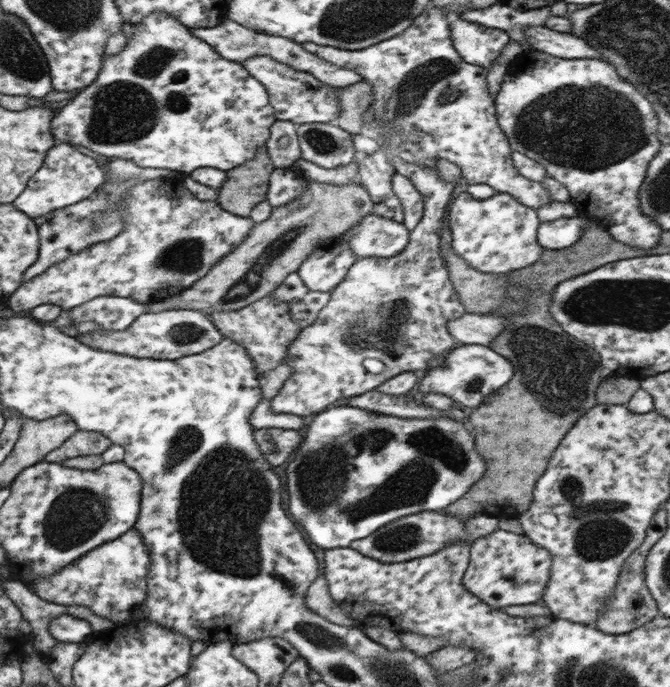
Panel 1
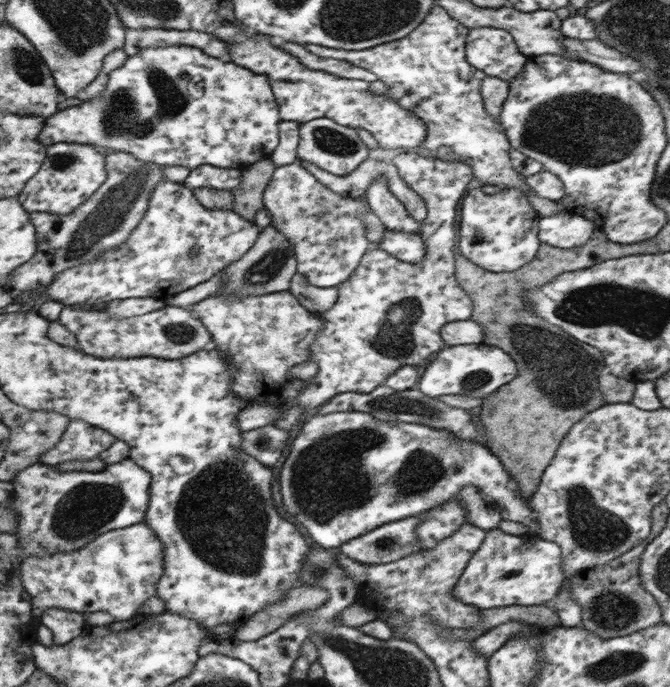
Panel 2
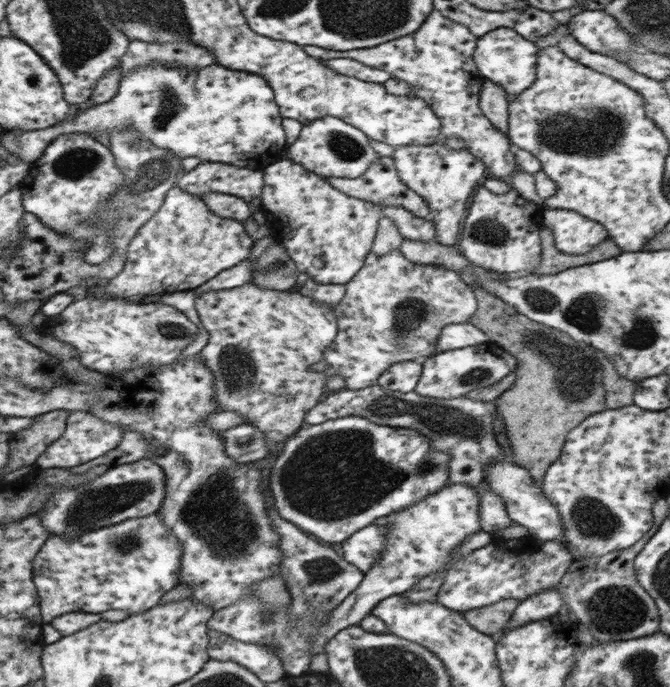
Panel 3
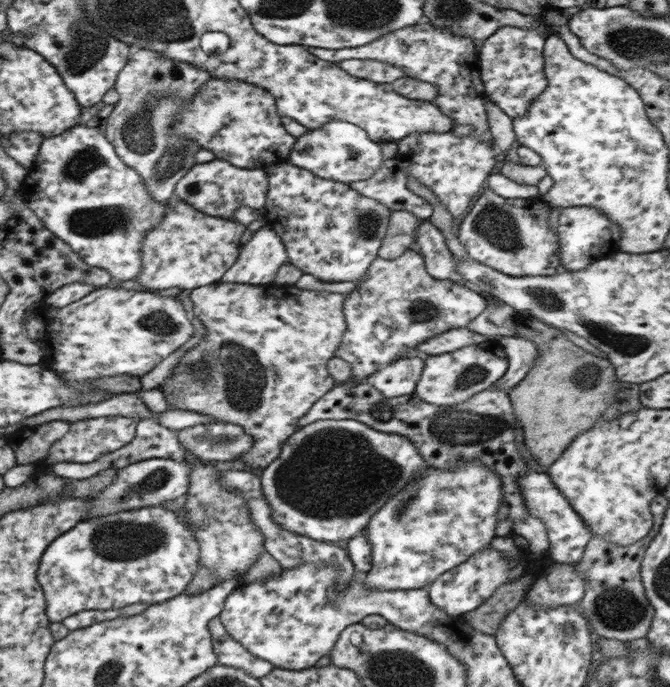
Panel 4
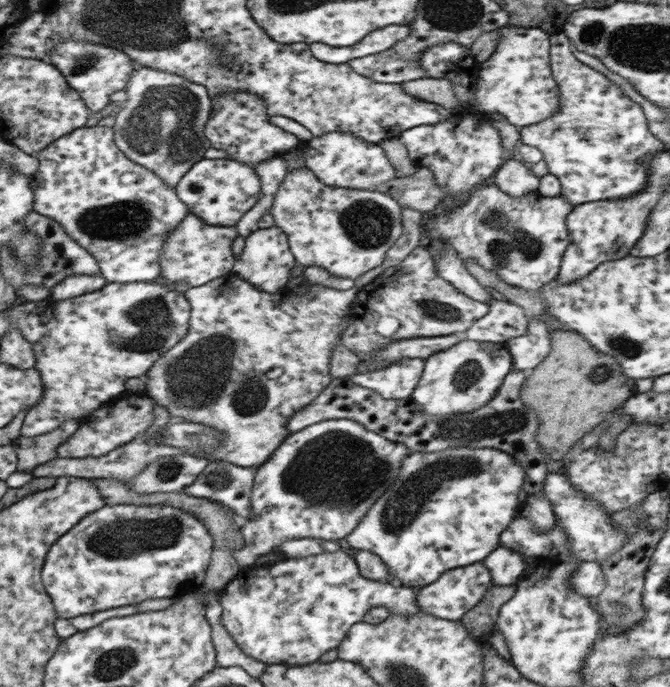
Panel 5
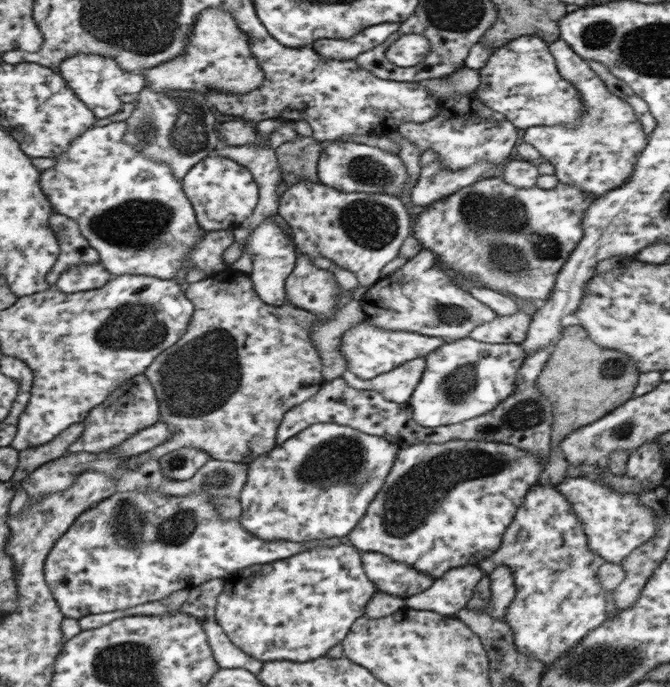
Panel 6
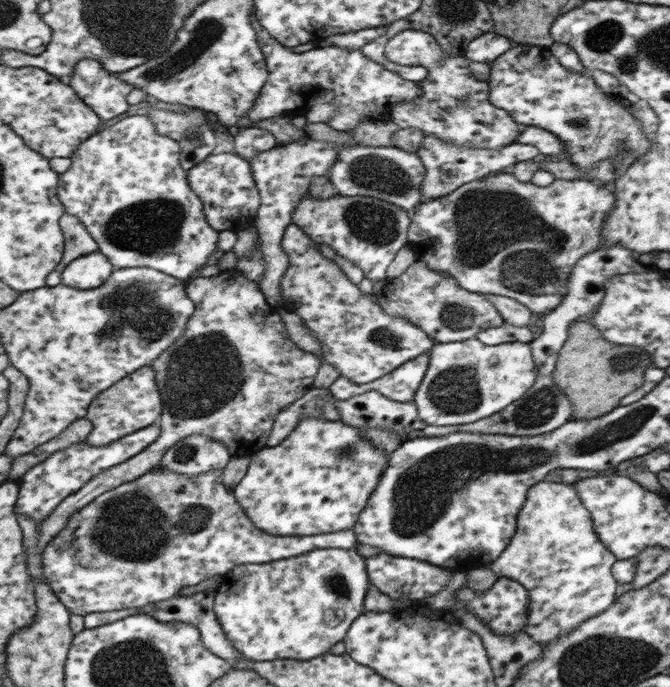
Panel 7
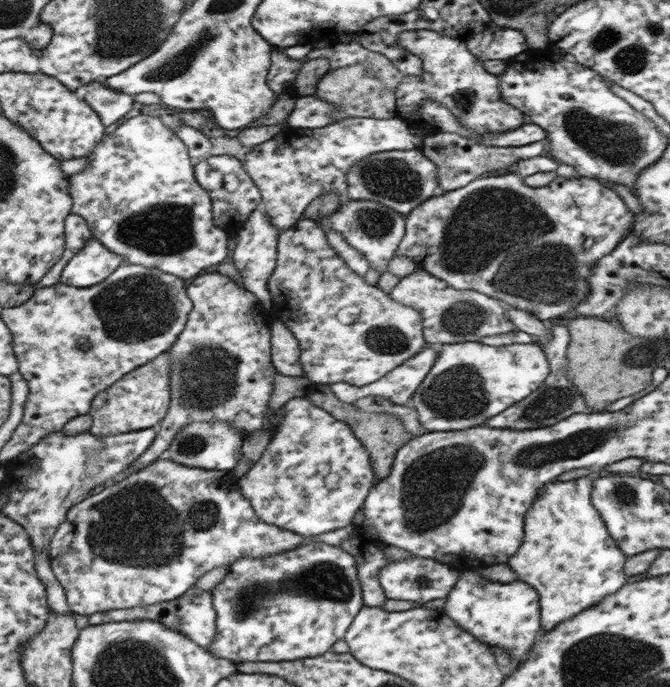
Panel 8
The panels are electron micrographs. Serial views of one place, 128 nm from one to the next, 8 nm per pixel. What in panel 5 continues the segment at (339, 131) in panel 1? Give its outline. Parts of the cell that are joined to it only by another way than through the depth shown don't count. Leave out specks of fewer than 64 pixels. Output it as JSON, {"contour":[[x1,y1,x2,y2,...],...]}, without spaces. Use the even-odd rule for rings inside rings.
{"contour":[[330,132,311,136,296,145,298,158,322,183,348,189,369,189,385,184,396,176,396,170,389,164,384,150,362,138,346,132]]}

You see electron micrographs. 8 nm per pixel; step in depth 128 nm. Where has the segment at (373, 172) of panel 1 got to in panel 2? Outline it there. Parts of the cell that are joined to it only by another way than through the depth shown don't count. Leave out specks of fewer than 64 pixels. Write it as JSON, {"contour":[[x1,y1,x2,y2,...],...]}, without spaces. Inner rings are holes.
{"contour":[[383,177,370,182,364,197,368,208,385,229,418,234,420,223,415,222,405,207,389,192]]}

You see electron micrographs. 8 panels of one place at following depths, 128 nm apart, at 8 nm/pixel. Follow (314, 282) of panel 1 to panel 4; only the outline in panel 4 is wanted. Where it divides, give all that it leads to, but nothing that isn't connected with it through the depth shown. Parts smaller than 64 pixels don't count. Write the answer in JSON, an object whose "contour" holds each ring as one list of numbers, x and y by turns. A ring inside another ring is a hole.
{"contour":[[282,161,281,163,275,164,273,169,267,174,267,188,266,197,264,200,264,205,259,209,259,213,264,217,265,226,274,230,275,234,281,239,283,246,285,247,285,252,287,255,287,262,296,266,302,274,311,274,315,278,322,280,323,282,356,282,370,266,370,262,377,257,377,249,382,243,382,238,387,232,387,225,389,222,389,215,391,210,389,210,384,204,381,204,377,200,367,198,366,196,361,196,358,192,351,190,346,184,338,183,332,180,325,180,311,174,308,169,297,168,287,161]]}

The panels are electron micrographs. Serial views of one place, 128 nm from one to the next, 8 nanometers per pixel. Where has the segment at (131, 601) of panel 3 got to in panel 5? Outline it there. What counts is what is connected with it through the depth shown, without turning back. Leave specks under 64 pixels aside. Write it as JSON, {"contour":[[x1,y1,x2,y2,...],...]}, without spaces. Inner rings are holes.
{"contour":[[103,505,98,510,80,518,75,526,72,526,65,535,62,535,61,538,50,547,42,564,40,578,43,586,45,586,45,591,50,595,50,600,54,605,57,618,70,619,81,616,82,614,91,614,92,612,109,610,109,608,117,608,117,606,134,605,137,604,137,602,141,602,141,600,171,598,173,596,180,597,184,593,195,591,203,584,203,578,205,578,206,575,207,565,210,563,213,547,213,541,207,529,203,526,202,521,197,520,191,513,187,513,181,509,173,508,170,505]]}

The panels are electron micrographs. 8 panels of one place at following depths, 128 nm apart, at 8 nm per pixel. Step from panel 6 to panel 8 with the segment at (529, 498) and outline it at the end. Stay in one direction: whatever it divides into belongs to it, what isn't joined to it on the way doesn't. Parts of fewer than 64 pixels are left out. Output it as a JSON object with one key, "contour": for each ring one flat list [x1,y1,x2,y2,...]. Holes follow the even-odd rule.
{"contour":[[591,477,553,480,539,487,531,508,522,518,522,541,506,560,517,581,531,585,538,596,540,627,551,630,564,620,595,606,625,584,625,556,608,535,591,507]]}

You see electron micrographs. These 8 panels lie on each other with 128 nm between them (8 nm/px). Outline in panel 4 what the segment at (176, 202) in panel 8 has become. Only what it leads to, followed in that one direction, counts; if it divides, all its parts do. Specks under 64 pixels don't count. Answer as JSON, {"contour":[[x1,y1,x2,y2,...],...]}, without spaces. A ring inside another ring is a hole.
{"contour":[[77,124,57,136,42,139,42,144,38,148,37,158,32,163,32,166,28,168,28,173,22,180,22,186,23,188,20,192,21,195,25,197,27,208,34,212,34,215,40,220,42,225,49,230,50,235,68,244,71,250,73,250,87,266,102,268,104,271,107,271,108,274,111,275,111,285,128,286,140,273,142,240,145,238,145,232,147,232,147,230,162,221,162,216,166,211,166,200,164,200,164,202,158,202,158,200,153,200,147,194,146,186,144,186,141,177,132,168,125,166,125,163,121,162,121,159,114,153,111,144,107,142,107,139,97,127,86,127,85,125]]}

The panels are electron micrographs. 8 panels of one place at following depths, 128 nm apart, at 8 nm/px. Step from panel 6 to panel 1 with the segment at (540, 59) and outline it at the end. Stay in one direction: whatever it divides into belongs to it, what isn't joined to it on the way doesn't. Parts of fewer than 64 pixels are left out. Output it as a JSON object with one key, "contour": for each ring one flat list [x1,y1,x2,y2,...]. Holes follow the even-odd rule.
{"contour":[[452,16,450,21,452,47,467,64,487,70,509,41,508,35,498,29,465,22]]}

